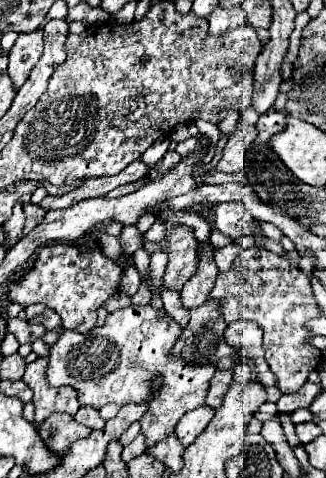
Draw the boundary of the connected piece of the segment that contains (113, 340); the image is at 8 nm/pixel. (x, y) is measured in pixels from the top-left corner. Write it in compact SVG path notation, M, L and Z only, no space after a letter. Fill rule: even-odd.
M152 305L118 309L108 315L104 327L96 327L88 335L76 331L64 331L60 335L60 341L52 345L48 355L48 383L52 387L72 385L78 391L80 405L96 409L106 403L148 403L142 435L146 437L146 445L152 447L174 431L184 413L204 405L210 379L216 371L212 365L194 365L180 355L172 355L172 347L180 339L180 333L182 327L170 319L166 311L154 309ZM154 379L162 381L156 391L150 387Z

